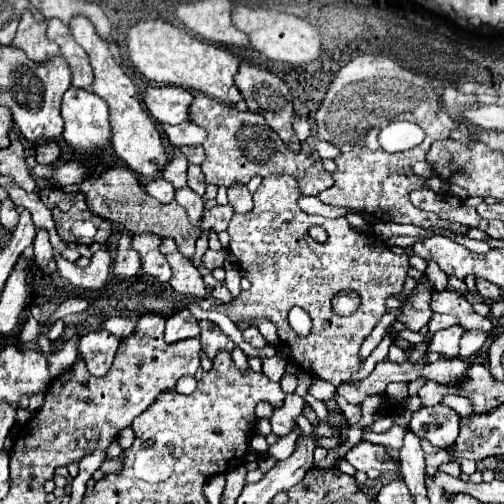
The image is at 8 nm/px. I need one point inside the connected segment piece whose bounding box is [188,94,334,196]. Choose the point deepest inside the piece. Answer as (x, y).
(240, 145)

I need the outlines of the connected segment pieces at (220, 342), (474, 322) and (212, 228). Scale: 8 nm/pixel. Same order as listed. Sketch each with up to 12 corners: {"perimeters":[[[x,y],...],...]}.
{"perimeters":[[[200,320],[202,350],[214,358],[232,342],[216,324]],[[432,292],[432,312],[458,318],[466,330],[492,330],[462,294]],[[230,204],[204,210],[200,232],[224,232],[234,210]]]}

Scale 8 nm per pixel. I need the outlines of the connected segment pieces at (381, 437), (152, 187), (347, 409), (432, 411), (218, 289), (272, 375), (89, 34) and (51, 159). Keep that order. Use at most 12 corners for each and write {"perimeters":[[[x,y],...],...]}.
{"perimeters":[[[392,426],[388,432],[362,436],[364,442],[402,448],[406,428]],[[164,178],[144,184],[152,198],[168,204],[174,200],[174,186]],[[340,394],[334,400],[348,424],[360,420],[360,406],[346,402]],[[438,404],[414,412],[410,430],[446,448],[458,436],[458,412]],[[212,274],[204,282],[212,286],[214,298],[230,302],[232,296],[223,282],[214,280]],[[282,356],[264,358],[262,372],[280,382],[288,360]],[[86,16],[70,20],[88,52],[92,92],[110,106],[112,146],[138,176],[154,178],[168,152]],[[56,142],[36,146],[38,164],[54,164],[60,158]]]}

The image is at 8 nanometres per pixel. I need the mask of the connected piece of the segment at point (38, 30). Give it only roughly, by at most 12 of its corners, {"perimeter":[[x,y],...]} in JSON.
{"perimeter":[[22,14],[16,38],[34,62],[60,54],[60,46],[46,36],[46,22]]}

